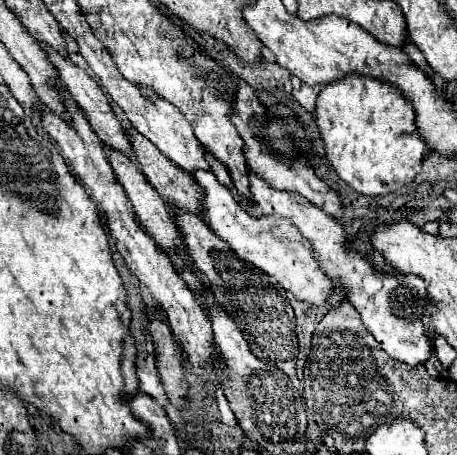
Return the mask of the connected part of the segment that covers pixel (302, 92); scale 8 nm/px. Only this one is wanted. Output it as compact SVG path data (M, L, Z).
M291 77L291 85L293 85L293 99L305 109L305 111L313 111L315 109L315 99L321 91L321 87L309 87L307 83L303 83L299 77Z

